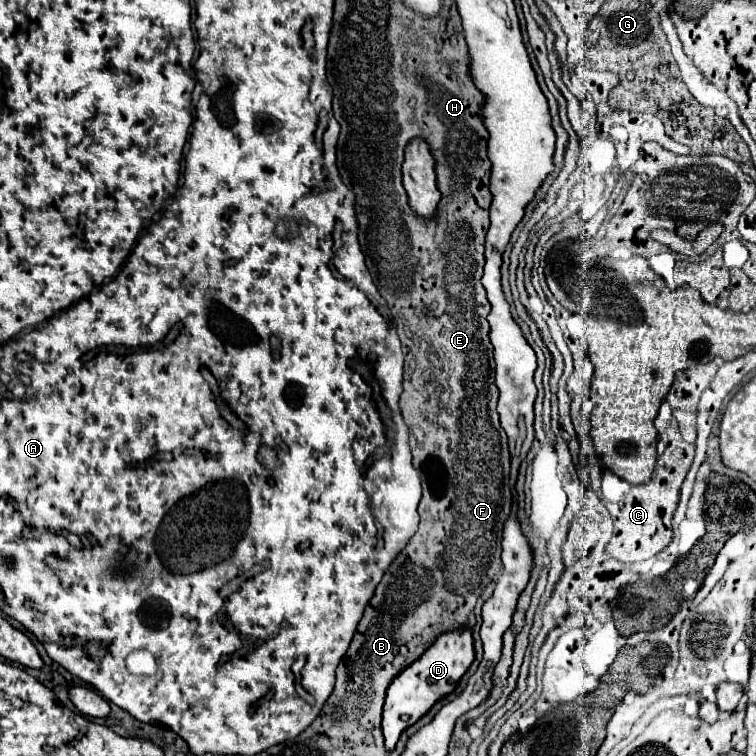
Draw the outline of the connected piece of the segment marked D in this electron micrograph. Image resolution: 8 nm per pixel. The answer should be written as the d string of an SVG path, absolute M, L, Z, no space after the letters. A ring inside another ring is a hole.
M468 629L450 631L444 633L436 645L432 645L418 661L414 661L410 667L406 667L388 687L386 703L384 703L384 717L382 717L382 731L384 731L384 743L388 751L394 751L400 735L404 729L414 725L424 713L430 711L430 707L450 695L460 677L468 671L470 663L474 661L474 647L472 647L472 633Z

